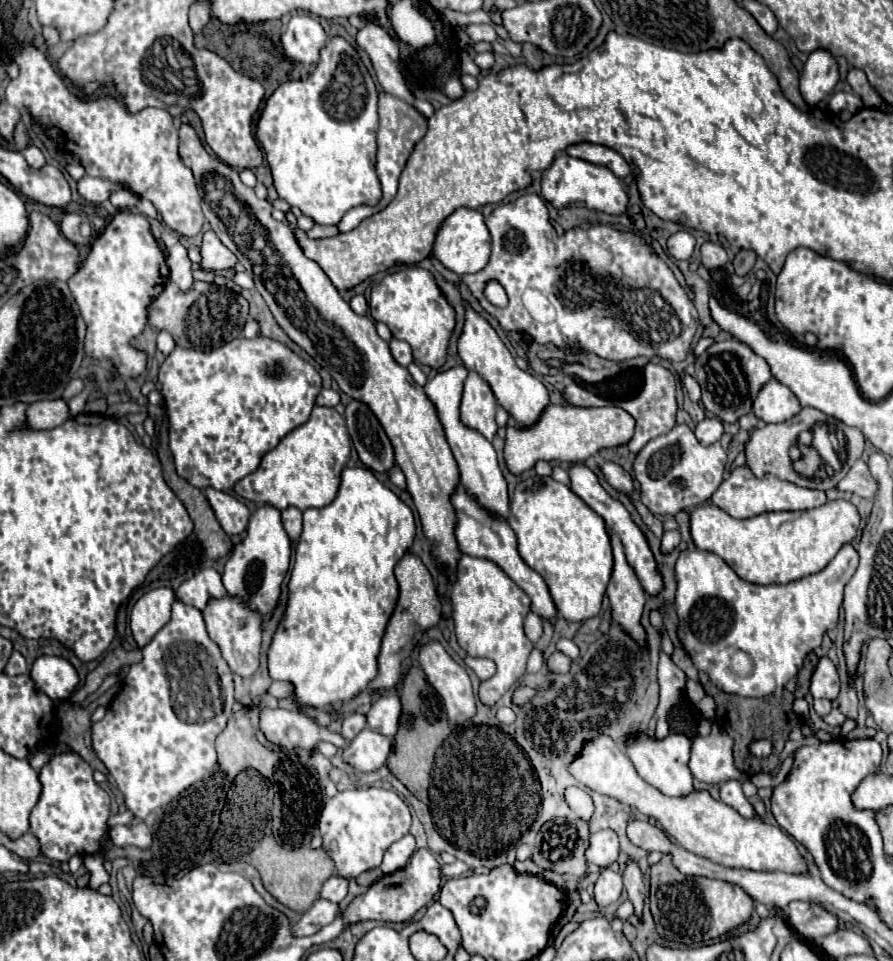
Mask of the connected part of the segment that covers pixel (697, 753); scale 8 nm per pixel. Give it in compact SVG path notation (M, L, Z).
M717 724L707 736L693 738L689 770L691 774L705 784L721 784L725 780L745 780L745 774L739 772L733 764L733 740Z

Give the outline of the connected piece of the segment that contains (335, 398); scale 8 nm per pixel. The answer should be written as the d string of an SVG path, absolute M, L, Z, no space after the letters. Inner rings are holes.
M323 390L319 396L317 396L317 404L319 406L337 406L339 404L339 394L335 390Z

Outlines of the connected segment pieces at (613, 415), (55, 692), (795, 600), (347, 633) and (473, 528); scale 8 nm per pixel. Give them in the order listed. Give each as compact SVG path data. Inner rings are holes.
M547 406L541 420L531 428L507 428L505 460L513 474L521 474L537 460L559 460L559 462L581 462L603 448L623 446L633 438L635 420L623 408L577 408L577 406Z
M41 656L31 666L31 678L51 700L67 700L79 686L79 674L71 662L59 656Z
M851 544L843 546L837 556L817 574L805 576L801 580L789 584L769 584L759 586L741 580L735 570L723 562L717 554L705 550L683 550L677 558L677 596L675 596L675 612L679 616L679 636L689 652L697 670L703 670L711 682L729 694L761 698L769 696L777 686L785 686L791 678L797 676L803 660L809 652L821 646L823 636L837 626L839 610L843 604L843 590L851 576L855 574L859 564L859 554ZM735 650L745 650L751 654L755 668L751 676L735 676L729 668L729 656Z
M365 466L343 470L337 498L329 506L303 512L303 534L289 578L289 604L269 648L271 678L293 682L299 702L317 708L349 702L377 676L381 638L399 596L393 568L411 550L413 540L415 516L411 508Z
M461 484L457 486L451 502L453 502L455 510L457 510L455 536L457 536L461 552L469 554L469 556L475 556L475 558L485 558L485 560L495 562L531 598L531 612L537 612L537 616L541 616L545 620L553 620L557 616L557 608L553 604L549 588L543 582L543 578L535 570L531 570L523 562L523 558L519 556L519 552L517 552L517 538L515 538L515 532L511 530L511 526L505 520L493 518L489 512L485 512L477 504L477 500L465 492L465 488Z

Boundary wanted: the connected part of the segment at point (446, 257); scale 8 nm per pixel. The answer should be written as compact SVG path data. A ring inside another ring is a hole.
M457 208L439 226L435 244L433 244L433 256L457 276L481 272L481 268L485 268L485 264L489 262L489 254L491 254L491 236L481 212L469 210L469 208Z

